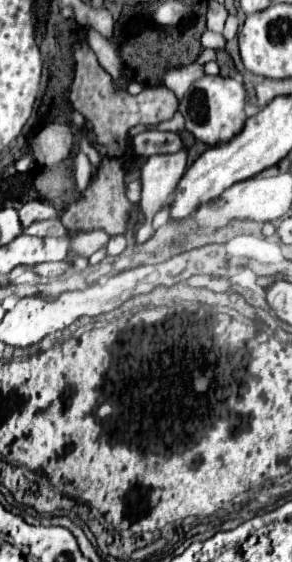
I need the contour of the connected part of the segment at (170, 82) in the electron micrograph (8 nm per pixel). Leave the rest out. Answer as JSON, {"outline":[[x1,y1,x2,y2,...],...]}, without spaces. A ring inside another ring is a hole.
{"outline":[[189,63,189,65,181,65,181,67,175,67,175,69,169,69,165,71,165,75,161,77,161,85,171,89,177,97,177,101,183,99,185,91,205,75,203,71,203,65,201,63]]}

